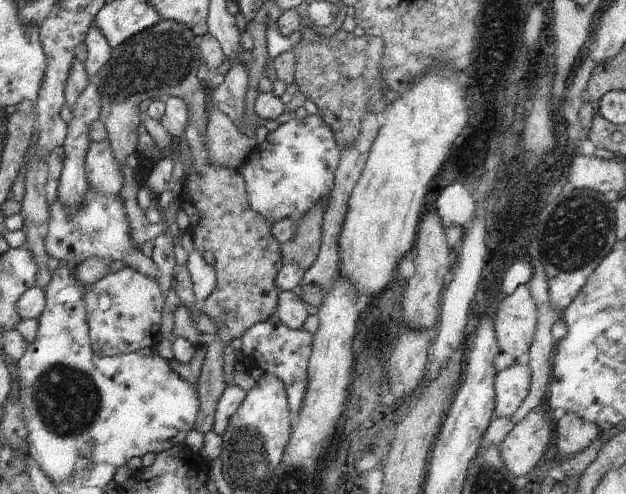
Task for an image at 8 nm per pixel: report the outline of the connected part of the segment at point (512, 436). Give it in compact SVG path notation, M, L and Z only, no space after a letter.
M540 410L528 412L515 426L510 433L497 445L499 449L500 459L504 463L504 467L514 476L520 477L528 475L540 459L544 459L544 451L547 450L550 443L550 425L544 417L544 413Z

